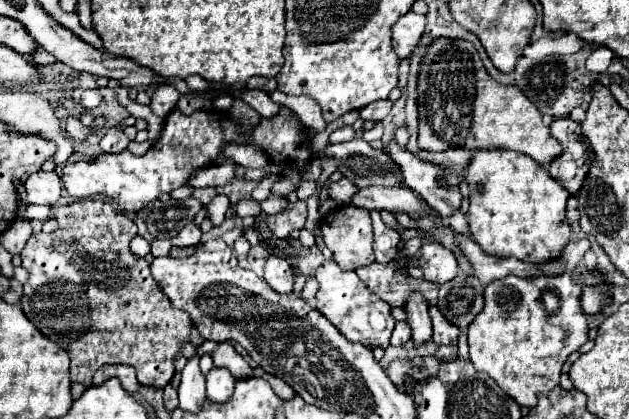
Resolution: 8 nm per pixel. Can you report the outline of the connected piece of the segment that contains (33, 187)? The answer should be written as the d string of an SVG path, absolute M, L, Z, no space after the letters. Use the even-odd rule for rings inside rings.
M35 172L25 182L27 204L53 206L61 197L63 184L55 172Z

